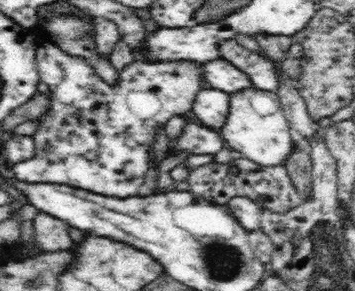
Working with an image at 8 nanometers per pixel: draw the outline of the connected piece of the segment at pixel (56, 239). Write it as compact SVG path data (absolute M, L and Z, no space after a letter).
M39 212L32 220L35 238L43 252L71 250L75 242L70 239L69 225L49 214Z

